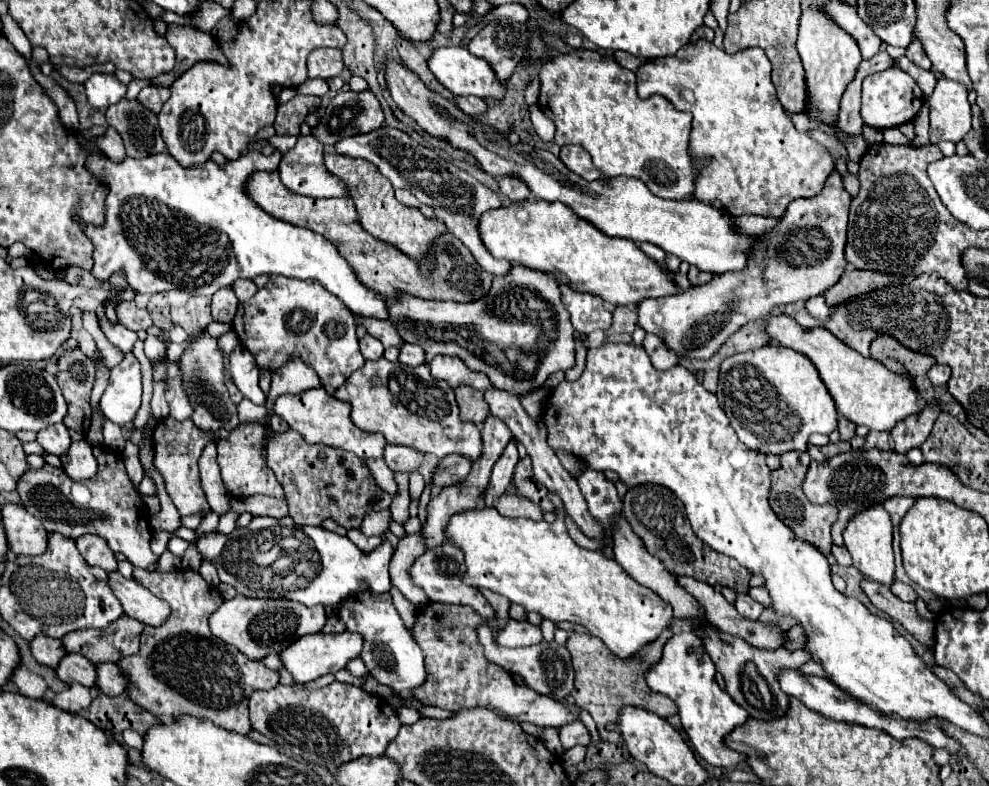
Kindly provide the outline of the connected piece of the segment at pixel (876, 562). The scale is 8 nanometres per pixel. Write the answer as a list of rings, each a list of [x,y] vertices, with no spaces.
[[[876,504],[856,512],[844,528],[844,546],[848,548],[854,568],[858,568],[868,580],[890,586],[894,582],[894,552],[892,552],[892,522],[884,506]]]

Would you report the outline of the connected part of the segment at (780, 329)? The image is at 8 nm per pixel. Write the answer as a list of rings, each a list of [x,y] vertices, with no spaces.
[[[772,314],[766,328],[774,342],[802,352],[814,362],[820,378],[836,402],[838,414],[846,416],[854,424],[868,426],[870,430],[890,432],[900,420],[922,412],[922,406],[918,404],[918,390],[910,378],[892,372],[872,358],[864,358],[840,342],[826,328],[802,328],[794,318],[786,314]]]

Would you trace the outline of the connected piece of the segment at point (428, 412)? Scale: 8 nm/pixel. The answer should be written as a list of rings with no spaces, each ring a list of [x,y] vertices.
[[[384,356],[380,360],[366,360],[366,364],[356,370],[344,386],[340,386],[334,394],[338,400],[352,404],[352,422],[364,432],[380,432],[388,444],[396,446],[410,446],[418,452],[430,452],[438,458],[446,458],[450,454],[464,456],[468,460],[478,460],[482,456],[482,436],[480,430],[472,422],[460,420],[460,410],[454,400],[454,390],[444,382],[436,380],[430,374],[426,364],[406,368],[398,362],[388,362]]]

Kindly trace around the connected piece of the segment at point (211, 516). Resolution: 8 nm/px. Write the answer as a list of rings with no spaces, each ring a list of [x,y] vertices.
[[[210,511],[196,529],[197,534],[200,536],[205,533],[214,531],[218,525],[219,518],[220,516],[218,514]]]

